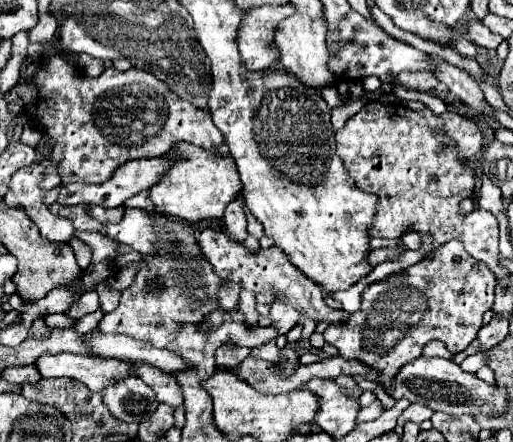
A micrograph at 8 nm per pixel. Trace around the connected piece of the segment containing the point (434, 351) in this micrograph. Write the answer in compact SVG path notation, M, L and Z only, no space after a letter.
M429 341L425 347L423 347L423 355L425 357L440 357L444 359L452 359L453 355L445 349L445 345L441 341Z

